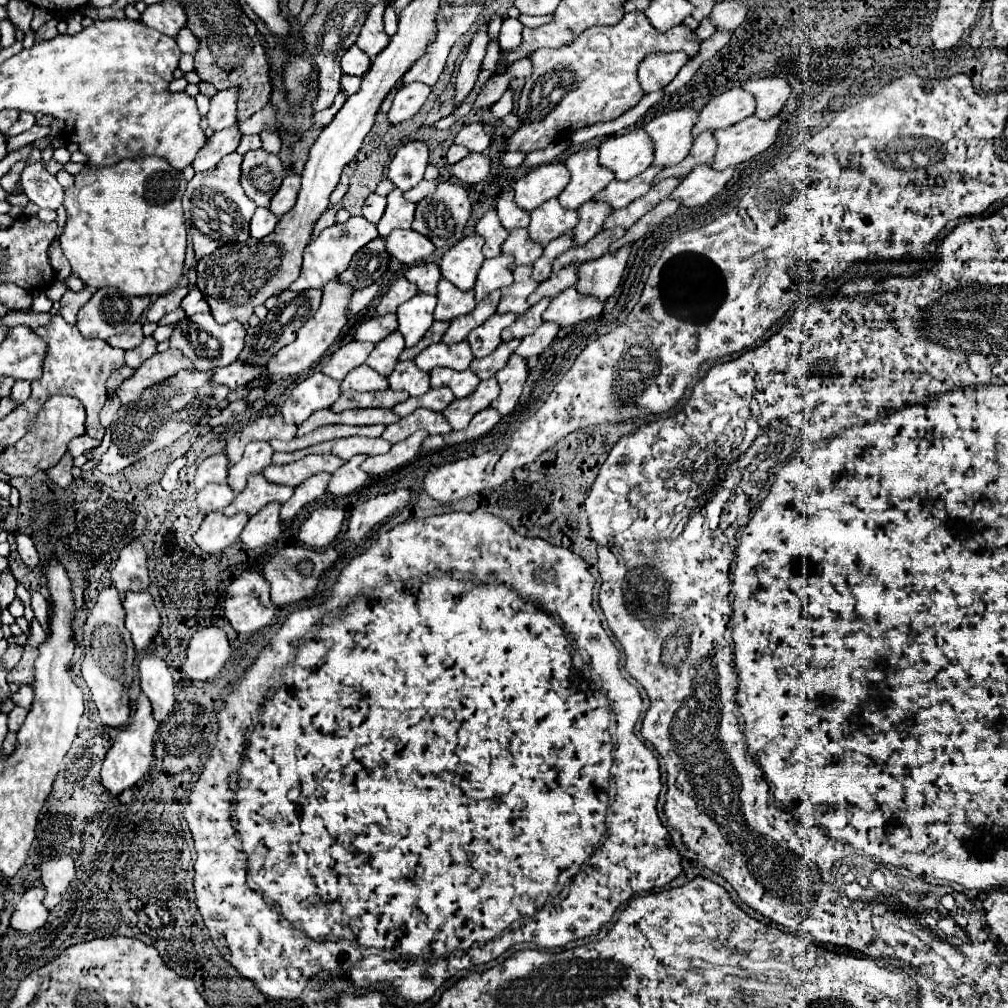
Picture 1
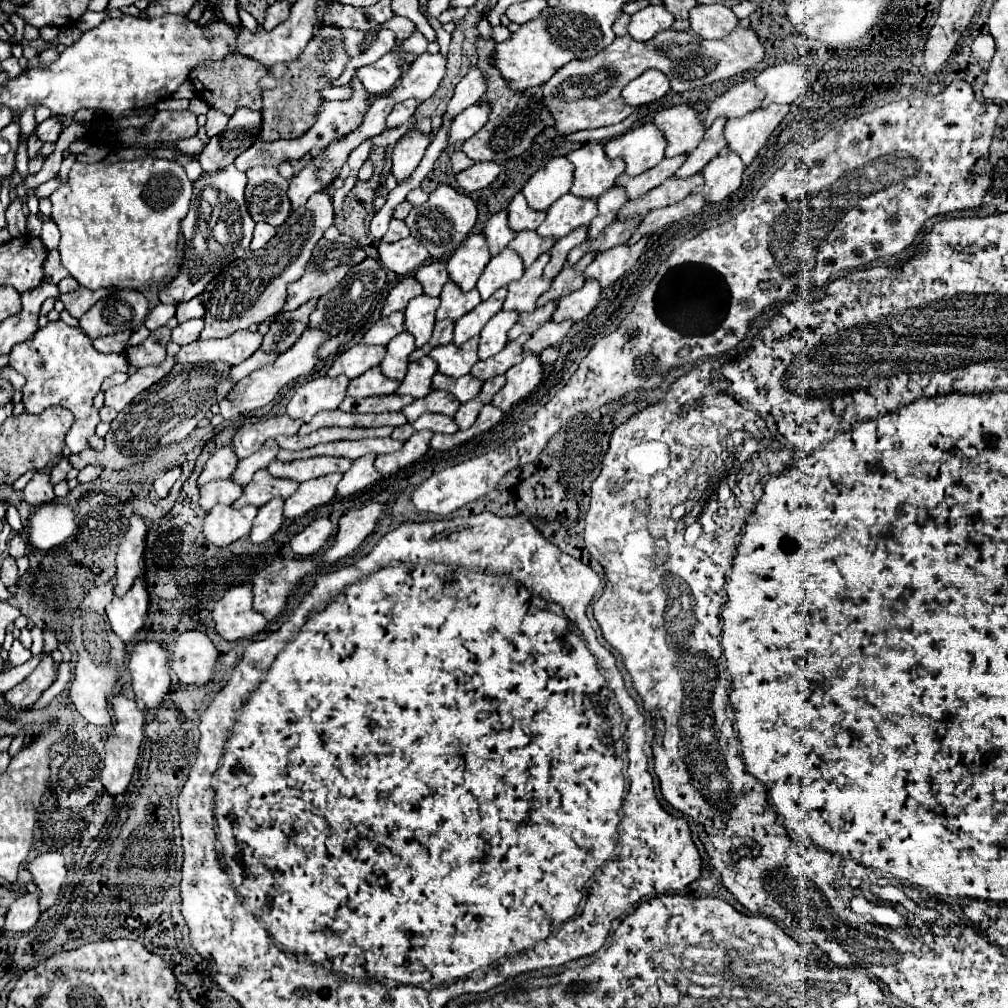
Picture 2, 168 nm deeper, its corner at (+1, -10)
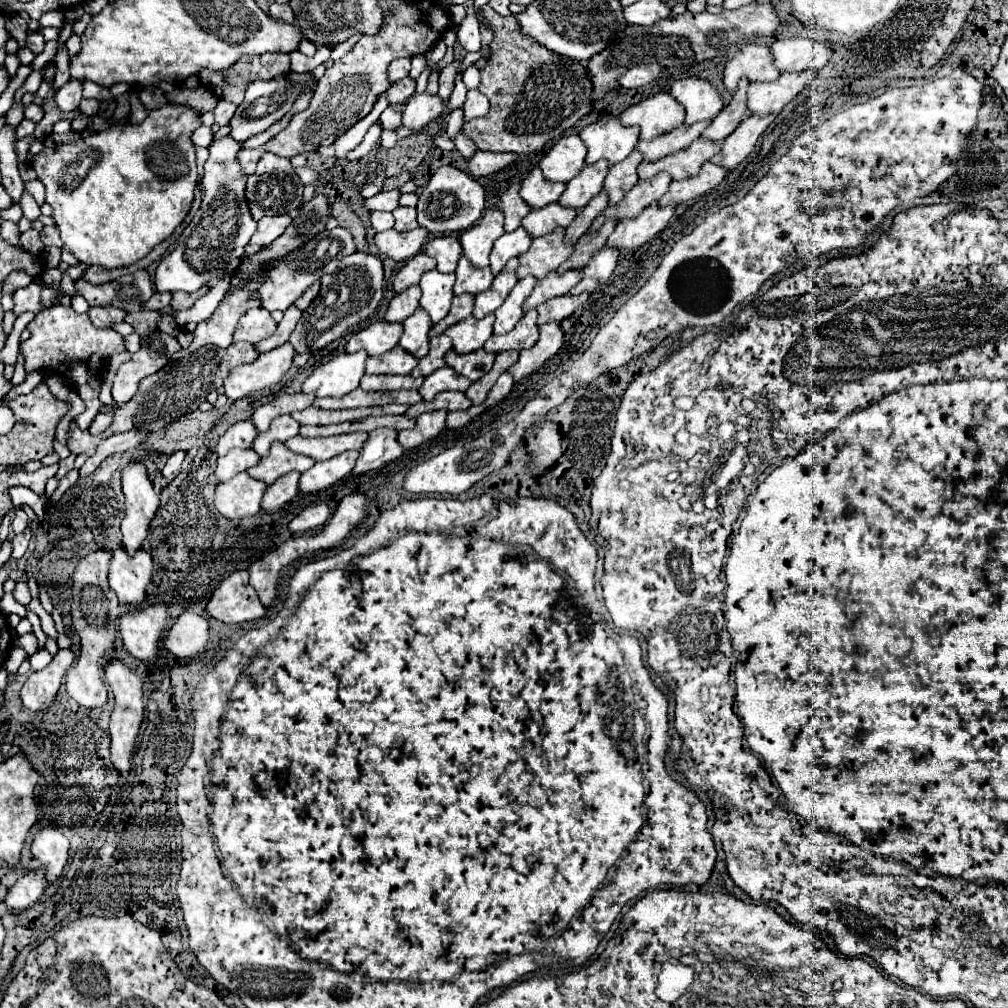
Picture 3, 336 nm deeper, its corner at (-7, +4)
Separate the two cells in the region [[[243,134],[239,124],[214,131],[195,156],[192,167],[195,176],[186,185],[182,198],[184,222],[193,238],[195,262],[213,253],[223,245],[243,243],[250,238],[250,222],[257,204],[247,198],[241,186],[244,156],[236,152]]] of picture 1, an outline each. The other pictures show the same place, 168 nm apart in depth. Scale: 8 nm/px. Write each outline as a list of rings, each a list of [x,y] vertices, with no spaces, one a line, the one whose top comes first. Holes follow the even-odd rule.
[[[239,124],[214,131],[193,160],[194,171],[203,172],[214,169],[219,161],[223,160],[223,157],[236,152],[242,137]]]
[[[239,152],[230,153],[219,161],[214,169],[196,172],[186,185],[182,198],[184,222],[193,238],[192,247],[195,250],[195,262],[213,253],[223,245],[243,243],[250,238],[250,222],[257,204],[247,198],[241,186],[244,156]]]

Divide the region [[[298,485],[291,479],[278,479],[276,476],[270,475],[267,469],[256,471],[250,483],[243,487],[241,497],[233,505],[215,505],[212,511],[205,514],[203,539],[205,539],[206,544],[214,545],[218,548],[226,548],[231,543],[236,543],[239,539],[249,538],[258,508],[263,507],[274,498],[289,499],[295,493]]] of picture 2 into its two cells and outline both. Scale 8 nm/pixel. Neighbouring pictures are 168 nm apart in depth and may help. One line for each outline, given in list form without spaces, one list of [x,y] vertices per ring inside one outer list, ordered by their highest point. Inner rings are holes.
[[[261,469],[254,473],[250,483],[243,487],[241,497],[231,507],[237,510],[242,510],[248,505],[259,508],[274,498],[286,500],[295,493],[298,485],[291,479],[278,479],[270,475],[267,469]]]
[[[215,505],[205,514],[203,539],[206,544],[226,548],[239,539],[249,538],[258,508],[248,505],[242,510],[226,505]]]

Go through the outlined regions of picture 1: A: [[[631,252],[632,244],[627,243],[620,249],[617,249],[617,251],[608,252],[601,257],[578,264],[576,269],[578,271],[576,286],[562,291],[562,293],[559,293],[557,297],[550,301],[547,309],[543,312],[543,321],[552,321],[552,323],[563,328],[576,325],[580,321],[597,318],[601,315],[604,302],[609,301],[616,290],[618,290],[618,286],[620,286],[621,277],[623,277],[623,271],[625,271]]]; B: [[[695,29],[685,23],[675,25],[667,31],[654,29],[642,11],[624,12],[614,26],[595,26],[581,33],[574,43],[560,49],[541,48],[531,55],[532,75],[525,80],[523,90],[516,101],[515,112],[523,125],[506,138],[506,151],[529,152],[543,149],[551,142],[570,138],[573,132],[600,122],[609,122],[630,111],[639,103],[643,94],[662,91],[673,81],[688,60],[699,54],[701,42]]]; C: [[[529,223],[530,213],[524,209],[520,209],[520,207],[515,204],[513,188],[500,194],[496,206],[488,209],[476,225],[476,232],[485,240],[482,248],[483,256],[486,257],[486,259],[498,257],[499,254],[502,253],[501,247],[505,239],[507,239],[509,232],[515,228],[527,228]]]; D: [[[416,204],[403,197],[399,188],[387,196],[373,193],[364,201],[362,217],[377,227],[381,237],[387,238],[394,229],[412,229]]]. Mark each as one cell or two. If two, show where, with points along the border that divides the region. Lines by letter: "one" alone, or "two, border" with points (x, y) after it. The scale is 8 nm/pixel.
A: two, border (576, 285), (576, 288), (583, 294), (592, 294), (603, 302)
B: two, border (688, 59), (681, 51), (651, 52), (638, 65), (636, 71), (636, 81), (644, 93)
C: two, border (495, 207), (500, 223), (509, 231)
D: two, border (386, 196), (384, 212), (376, 225)

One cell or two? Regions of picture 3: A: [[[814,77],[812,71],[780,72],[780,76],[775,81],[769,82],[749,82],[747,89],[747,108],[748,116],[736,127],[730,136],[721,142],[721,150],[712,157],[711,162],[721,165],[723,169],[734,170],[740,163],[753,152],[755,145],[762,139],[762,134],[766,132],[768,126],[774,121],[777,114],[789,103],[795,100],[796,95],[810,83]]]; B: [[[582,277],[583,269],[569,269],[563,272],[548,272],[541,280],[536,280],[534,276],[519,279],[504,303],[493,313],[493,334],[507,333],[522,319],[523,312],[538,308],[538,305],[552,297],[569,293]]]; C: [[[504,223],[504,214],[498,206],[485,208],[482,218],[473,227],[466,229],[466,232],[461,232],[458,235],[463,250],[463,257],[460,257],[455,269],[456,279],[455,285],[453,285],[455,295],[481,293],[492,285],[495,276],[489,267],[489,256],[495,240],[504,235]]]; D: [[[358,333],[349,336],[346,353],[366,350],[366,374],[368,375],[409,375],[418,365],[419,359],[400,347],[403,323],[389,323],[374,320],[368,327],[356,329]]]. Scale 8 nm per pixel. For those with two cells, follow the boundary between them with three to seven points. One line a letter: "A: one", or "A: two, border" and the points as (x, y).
A: two, border (749, 114), (767, 115), (770, 112), (776, 114)
B: two, border (537, 280), (523, 300), (523, 311)
C: two, border (463, 257), (475, 266), (488, 266)
D: two, border (398, 344), (382, 354), (369, 356)

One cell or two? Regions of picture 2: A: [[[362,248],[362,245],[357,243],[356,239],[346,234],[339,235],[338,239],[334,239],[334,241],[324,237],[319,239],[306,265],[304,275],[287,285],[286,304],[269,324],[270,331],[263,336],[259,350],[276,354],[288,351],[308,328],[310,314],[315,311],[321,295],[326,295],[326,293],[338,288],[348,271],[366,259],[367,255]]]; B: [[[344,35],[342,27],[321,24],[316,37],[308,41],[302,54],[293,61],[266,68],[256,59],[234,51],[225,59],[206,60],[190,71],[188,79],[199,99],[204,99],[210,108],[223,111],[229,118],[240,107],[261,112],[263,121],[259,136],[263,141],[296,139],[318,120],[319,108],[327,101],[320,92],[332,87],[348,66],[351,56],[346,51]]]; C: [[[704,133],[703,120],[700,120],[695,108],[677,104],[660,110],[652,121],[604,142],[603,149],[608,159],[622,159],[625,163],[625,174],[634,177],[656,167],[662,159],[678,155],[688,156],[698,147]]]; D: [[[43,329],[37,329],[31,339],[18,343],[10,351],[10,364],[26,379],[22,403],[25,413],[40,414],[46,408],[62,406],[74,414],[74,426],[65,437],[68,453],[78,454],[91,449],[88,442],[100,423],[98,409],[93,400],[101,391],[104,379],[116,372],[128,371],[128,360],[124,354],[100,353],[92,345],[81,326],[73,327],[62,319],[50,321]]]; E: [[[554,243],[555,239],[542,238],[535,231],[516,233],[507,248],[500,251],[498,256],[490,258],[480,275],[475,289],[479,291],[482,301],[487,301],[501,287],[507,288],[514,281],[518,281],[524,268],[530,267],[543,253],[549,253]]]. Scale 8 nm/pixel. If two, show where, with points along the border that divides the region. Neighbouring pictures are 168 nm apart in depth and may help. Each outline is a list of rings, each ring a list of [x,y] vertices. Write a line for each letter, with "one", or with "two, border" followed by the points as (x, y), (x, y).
A: two, border (317, 300), (313, 297), (296, 308), (283, 310)
B: two, border (269, 68), (258, 84), (261, 89), (261, 111)
C: two, border (652, 121), (665, 141), (665, 157)
D: one
E: two, border (507, 248), (511, 248), (519, 256), (525, 267)

